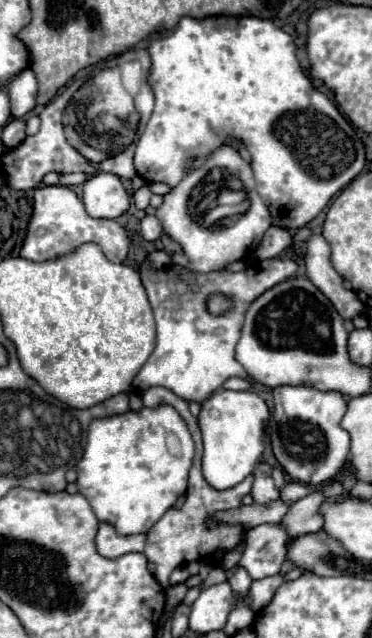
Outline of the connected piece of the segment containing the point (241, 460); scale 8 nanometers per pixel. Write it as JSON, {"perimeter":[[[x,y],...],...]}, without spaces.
{"perimeter":[[[219,390],[201,404],[199,428],[203,434],[203,476],[215,490],[227,490],[243,482],[261,460],[263,428],[269,420],[269,408],[261,396],[251,390]]]}

